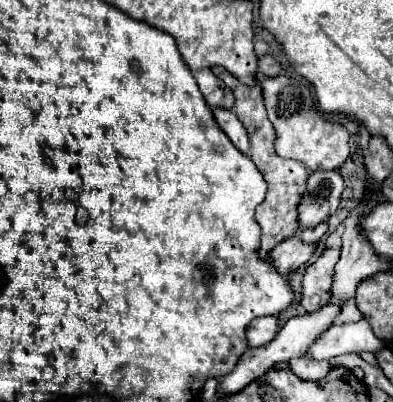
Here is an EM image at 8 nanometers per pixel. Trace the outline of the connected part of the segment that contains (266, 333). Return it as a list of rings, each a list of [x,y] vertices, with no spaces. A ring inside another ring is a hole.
[[[259,317],[259,319],[253,319],[251,325],[247,327],[249,347],[261,347],[261,345],[273,341],[273,337],[279,333],[277,323],[279,323],[277,317]]]

